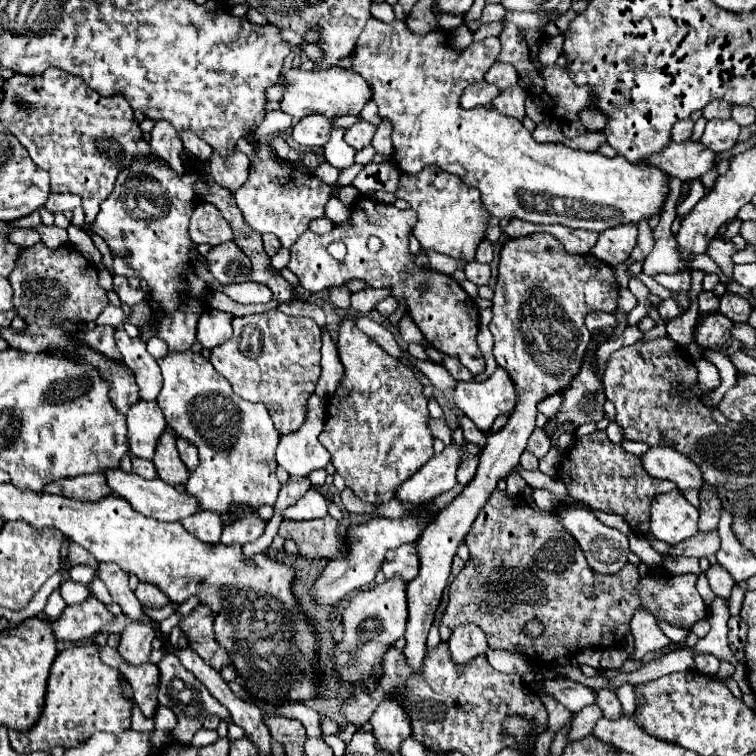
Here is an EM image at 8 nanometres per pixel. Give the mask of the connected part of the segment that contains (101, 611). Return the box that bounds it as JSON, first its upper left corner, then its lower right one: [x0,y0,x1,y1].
[52,596,112,640]

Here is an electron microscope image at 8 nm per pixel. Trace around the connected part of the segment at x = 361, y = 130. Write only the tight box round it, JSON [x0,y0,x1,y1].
[346,120,376,150]

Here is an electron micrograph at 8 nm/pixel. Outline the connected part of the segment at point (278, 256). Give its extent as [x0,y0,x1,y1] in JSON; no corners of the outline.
[270,248,290,270]

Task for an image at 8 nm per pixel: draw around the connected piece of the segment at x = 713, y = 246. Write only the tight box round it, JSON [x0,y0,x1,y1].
[708,238,736,278]

